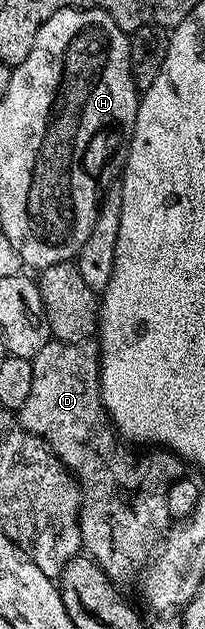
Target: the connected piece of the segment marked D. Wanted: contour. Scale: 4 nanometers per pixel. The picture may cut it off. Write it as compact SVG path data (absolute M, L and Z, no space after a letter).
M51 341L46 343L44 349L40 349L40 353L36 353L36 357L32 360L32 389L29 390L28 397L24 400L24 405L18 408L16 418L24 430L28 433L32 433L36 437L40 437L48 444L50 452L66 466L67 471L69 471L70 474L73 475L74 480L77 481L78 489L82 497L82 504L78 510L78 528L82 534L82 546L85 554L93 559L94 562L101 567L102 572L112 581L119 581L118 579L132 578L138 570L139 574L139 572L147 566L148 560L151 558L160 536L171 526L172 520L170 510L168 509L168 501L166 500L168 497L168 489L178 479L183 478L183 476L187 474L186 470L188 470L188 464L185 459L181 459L174 451L165 449L135 449L129 442L123 440L122 436L118 434L114 424L110 422L110 417L106 414L106 404L102 402L100 377L98 376L101 368L102 365L97 342L59 343L57 341Z

